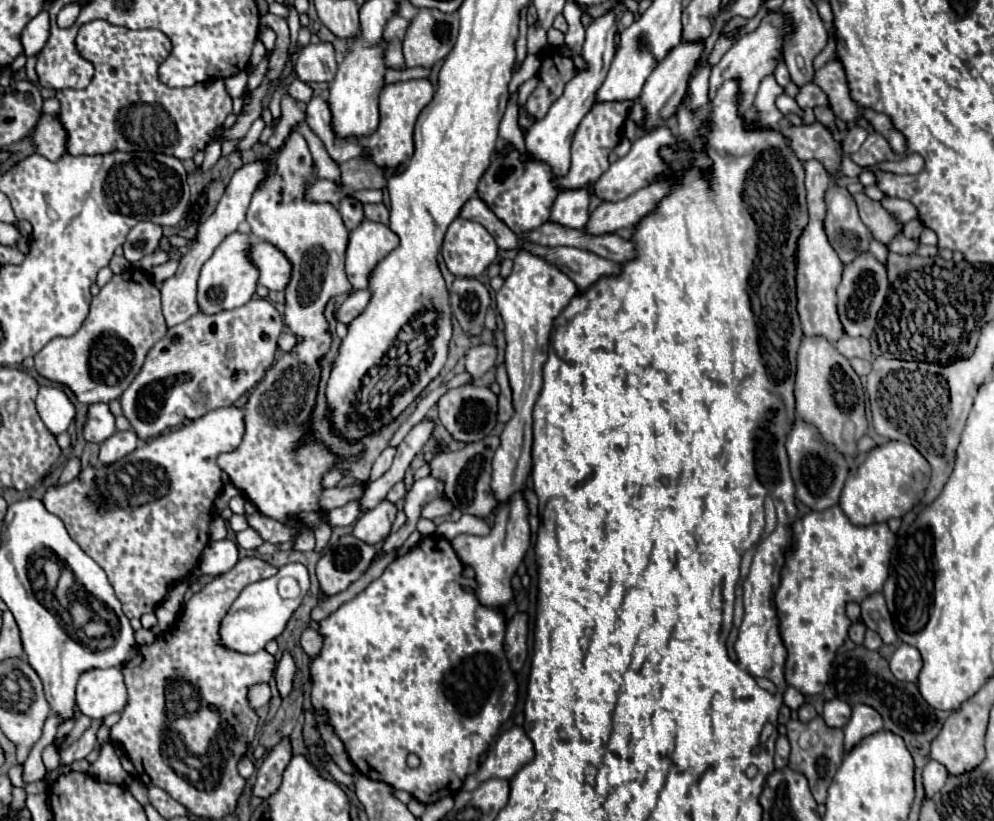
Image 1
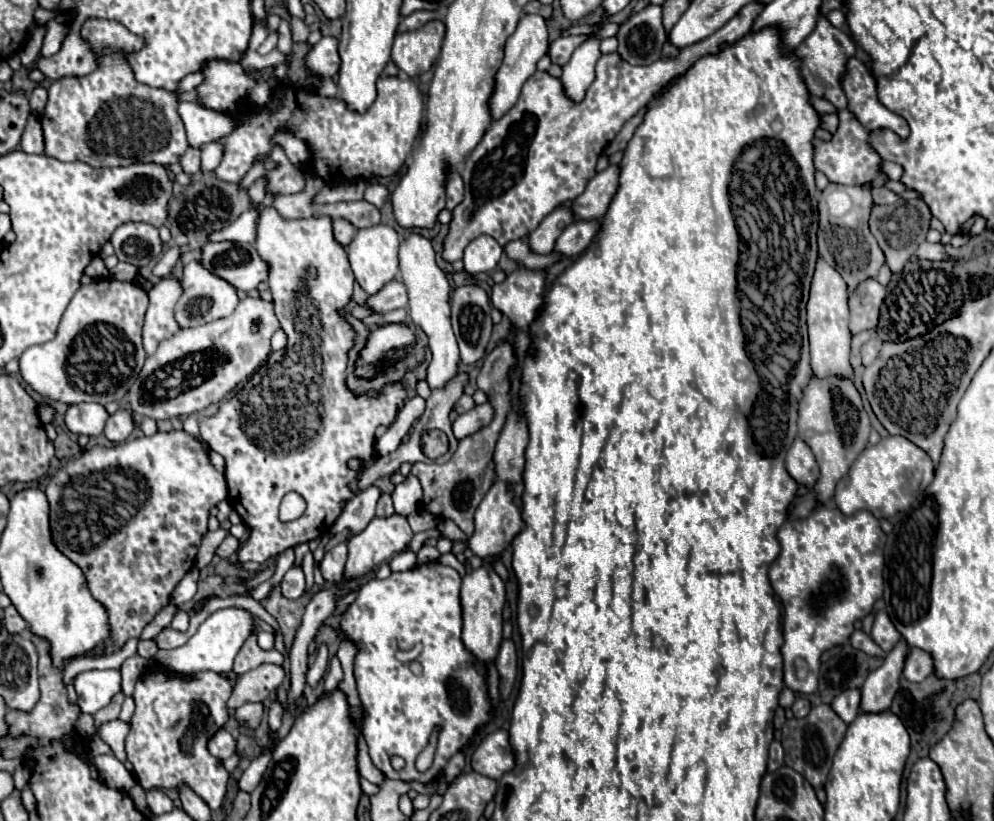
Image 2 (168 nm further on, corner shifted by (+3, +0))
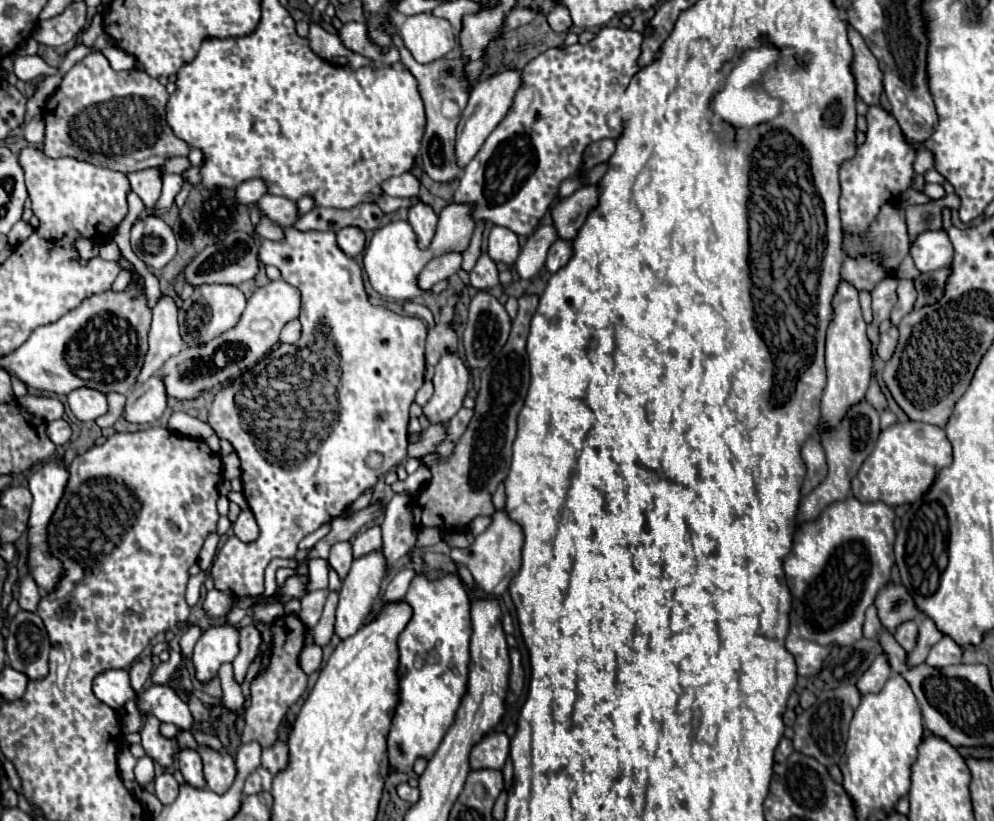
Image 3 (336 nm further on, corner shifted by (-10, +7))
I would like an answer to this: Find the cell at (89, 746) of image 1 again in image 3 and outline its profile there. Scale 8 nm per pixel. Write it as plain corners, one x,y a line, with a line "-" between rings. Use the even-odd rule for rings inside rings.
144,657
140,661
136,661
132,667
130,667
130,683
132,683
132,689
134,691
142,691
148,677
150,677
150,671
152,671
152,661
150,657

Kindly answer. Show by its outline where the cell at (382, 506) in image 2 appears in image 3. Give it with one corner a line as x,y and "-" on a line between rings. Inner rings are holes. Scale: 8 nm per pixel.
396,493
386,505
382,523
382,545
388,565
406,555
416,547
418,531
414,527
414,517
410,515
410,497

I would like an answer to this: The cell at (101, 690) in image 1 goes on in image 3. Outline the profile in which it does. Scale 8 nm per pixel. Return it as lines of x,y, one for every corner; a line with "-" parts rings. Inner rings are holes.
110,669
96,675
94,695
112,709
124,707
126,701
136,697
136,693
130,687
130,677
126,669

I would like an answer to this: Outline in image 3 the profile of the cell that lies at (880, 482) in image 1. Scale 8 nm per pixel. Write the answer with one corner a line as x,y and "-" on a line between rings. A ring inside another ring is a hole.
894,423
880,433
880,439
852,479
852,493
858,501
882,501
886,505
904,505
922,499
936,473
952,463
952,445
944,429
924,423

